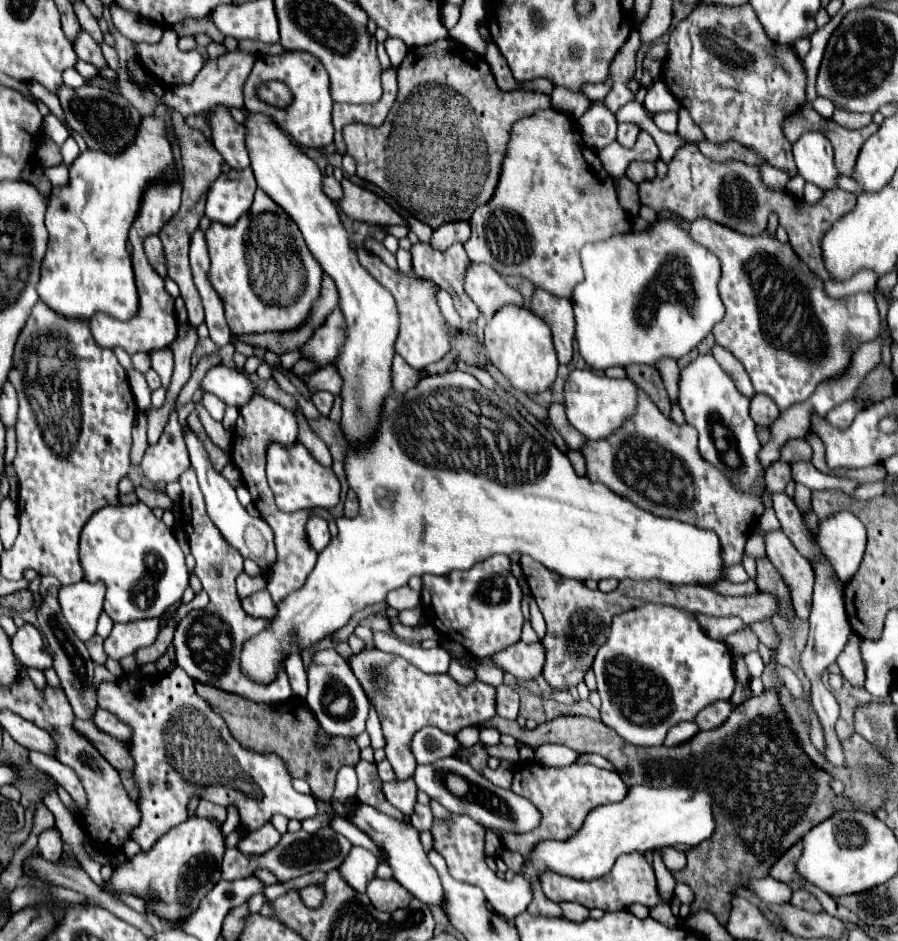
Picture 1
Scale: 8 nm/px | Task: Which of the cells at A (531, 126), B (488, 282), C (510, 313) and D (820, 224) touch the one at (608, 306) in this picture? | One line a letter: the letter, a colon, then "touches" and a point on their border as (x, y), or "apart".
A: touches (580, 256)
B: apart
C: apart
D: touches (675, 218)

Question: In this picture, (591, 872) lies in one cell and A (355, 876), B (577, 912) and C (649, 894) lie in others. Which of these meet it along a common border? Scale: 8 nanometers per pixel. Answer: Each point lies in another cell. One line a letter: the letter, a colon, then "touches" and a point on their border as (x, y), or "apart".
A: apart
B: apart
C: touches (589, 879)

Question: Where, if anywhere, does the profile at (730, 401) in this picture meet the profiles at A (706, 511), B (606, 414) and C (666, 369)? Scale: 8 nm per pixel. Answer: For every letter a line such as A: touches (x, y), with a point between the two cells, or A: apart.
A: touches (712, 463)
B: apart
C: touches (677, 386)

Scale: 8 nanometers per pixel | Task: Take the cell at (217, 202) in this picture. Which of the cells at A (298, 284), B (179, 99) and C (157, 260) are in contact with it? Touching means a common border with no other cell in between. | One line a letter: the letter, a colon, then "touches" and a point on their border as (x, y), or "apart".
A: touches (241, 216)
B: apart
C: apart

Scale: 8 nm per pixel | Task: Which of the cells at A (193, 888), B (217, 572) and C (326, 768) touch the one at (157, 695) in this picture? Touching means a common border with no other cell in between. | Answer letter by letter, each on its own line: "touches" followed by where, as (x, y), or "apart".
A: touches (163, 834)
B: touches (185, 672)
C: touches (234, 737)

